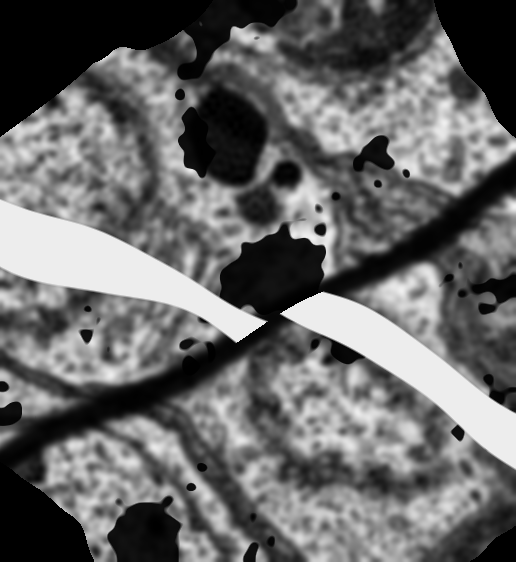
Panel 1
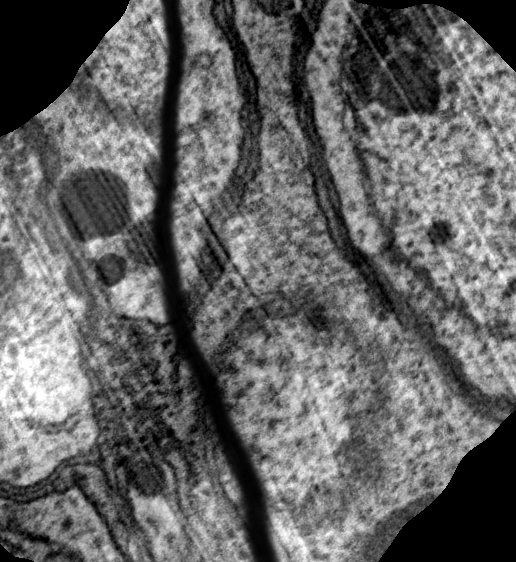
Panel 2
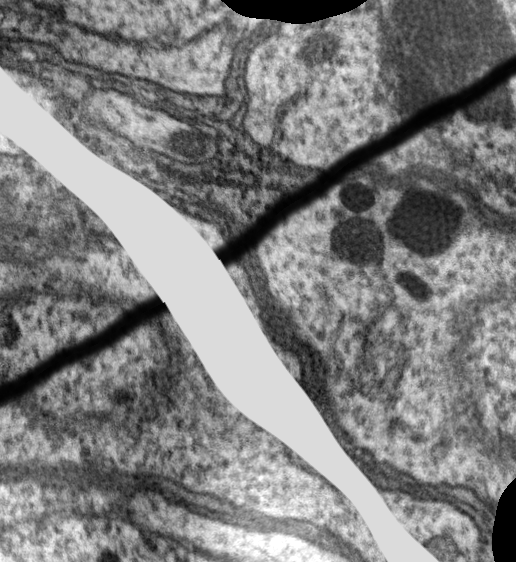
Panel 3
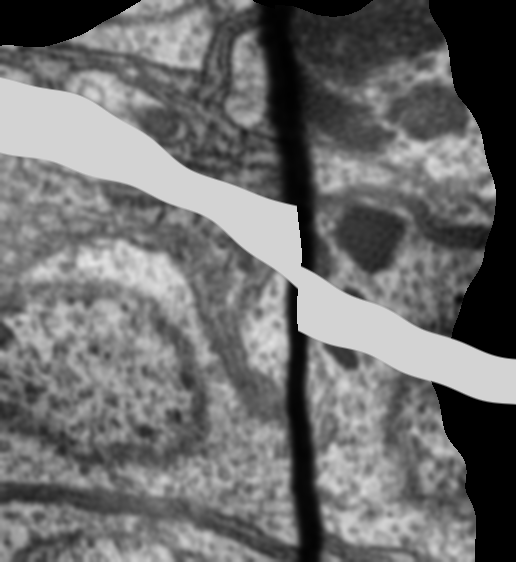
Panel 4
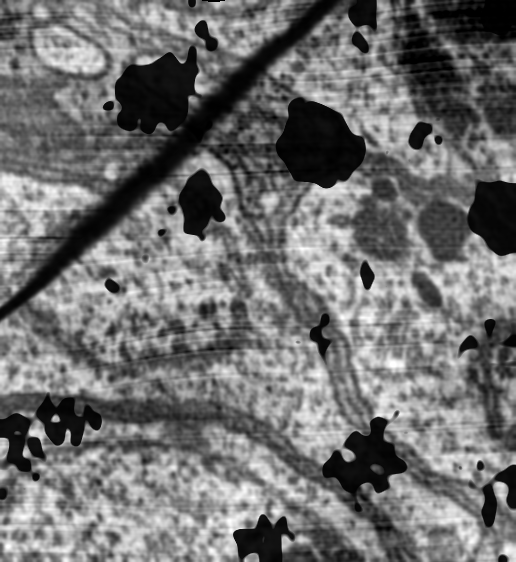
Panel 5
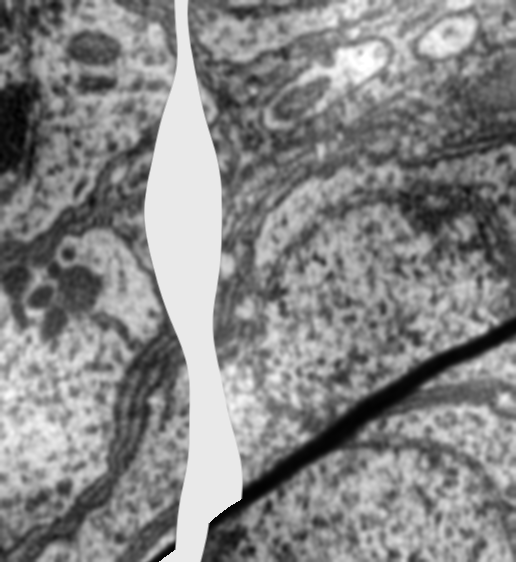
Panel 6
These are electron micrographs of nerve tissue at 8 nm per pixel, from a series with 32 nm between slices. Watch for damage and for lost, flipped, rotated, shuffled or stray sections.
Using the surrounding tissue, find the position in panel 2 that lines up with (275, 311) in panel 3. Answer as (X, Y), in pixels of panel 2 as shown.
(200, 269)

